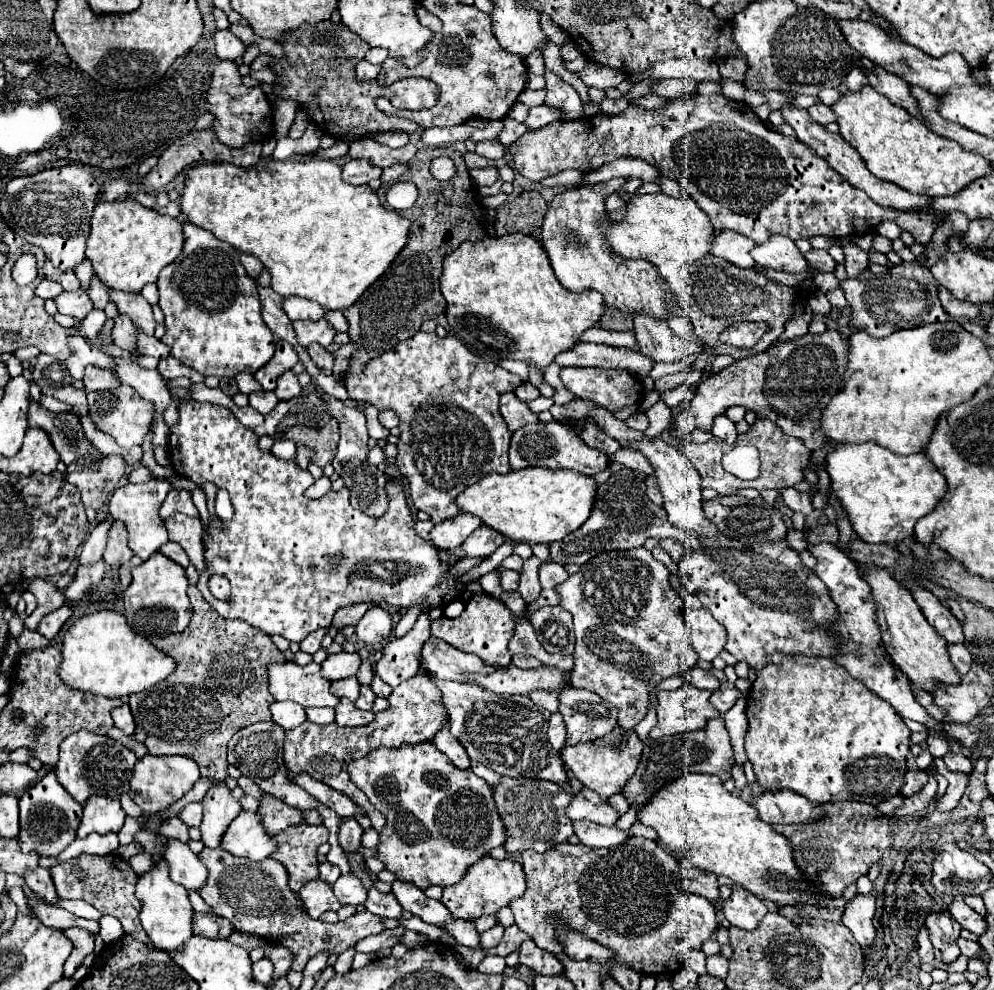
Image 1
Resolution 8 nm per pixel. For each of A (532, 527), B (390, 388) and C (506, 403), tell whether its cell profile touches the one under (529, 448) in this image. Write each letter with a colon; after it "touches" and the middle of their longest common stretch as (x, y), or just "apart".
A: touches (553, 469)
B: touches (508, 451)
C: touches (525, 425)

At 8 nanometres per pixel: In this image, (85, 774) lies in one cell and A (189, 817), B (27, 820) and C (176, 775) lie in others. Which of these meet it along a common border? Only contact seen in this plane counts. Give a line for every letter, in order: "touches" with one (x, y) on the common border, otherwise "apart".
A: apart
B: touches (66, 790)
C: touches (131, 776)

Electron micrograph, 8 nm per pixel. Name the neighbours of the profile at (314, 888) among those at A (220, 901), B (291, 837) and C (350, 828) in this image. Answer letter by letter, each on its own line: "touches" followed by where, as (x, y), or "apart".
A: touches (306, 908)
B: touches (307, 882)
C: apart

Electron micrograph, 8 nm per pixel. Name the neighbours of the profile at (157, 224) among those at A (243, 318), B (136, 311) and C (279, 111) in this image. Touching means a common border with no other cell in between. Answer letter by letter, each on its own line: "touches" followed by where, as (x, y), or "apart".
A: touches (174, 258)
B: touches (123, 290)
C: apart

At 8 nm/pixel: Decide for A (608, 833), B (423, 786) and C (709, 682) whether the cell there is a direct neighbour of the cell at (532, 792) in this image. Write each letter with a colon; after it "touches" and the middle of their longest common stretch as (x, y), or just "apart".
A: touches (572, 827)
B: touches (499, 816)
C: apart

